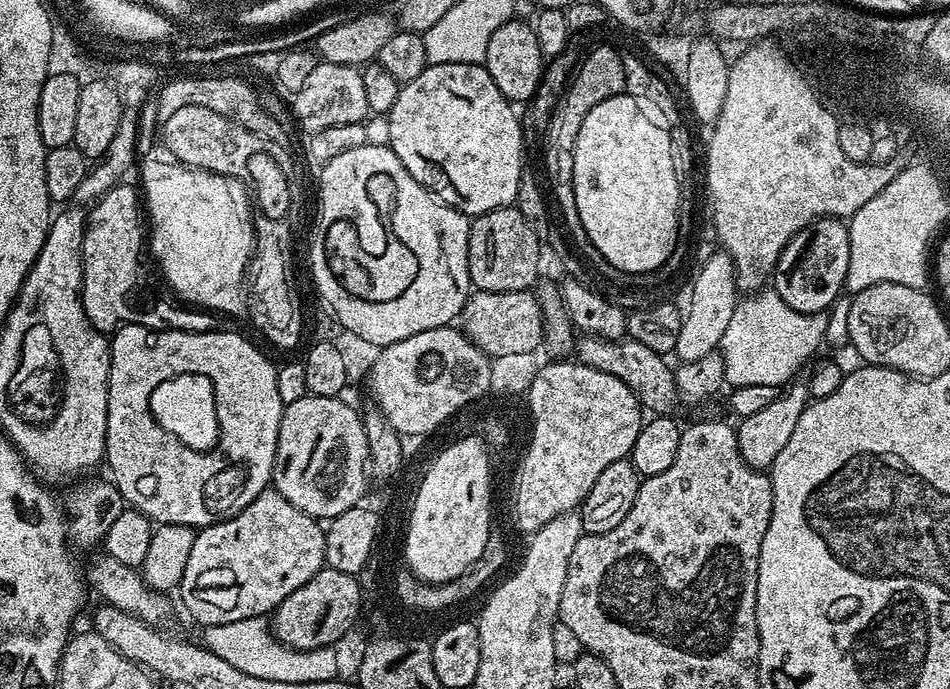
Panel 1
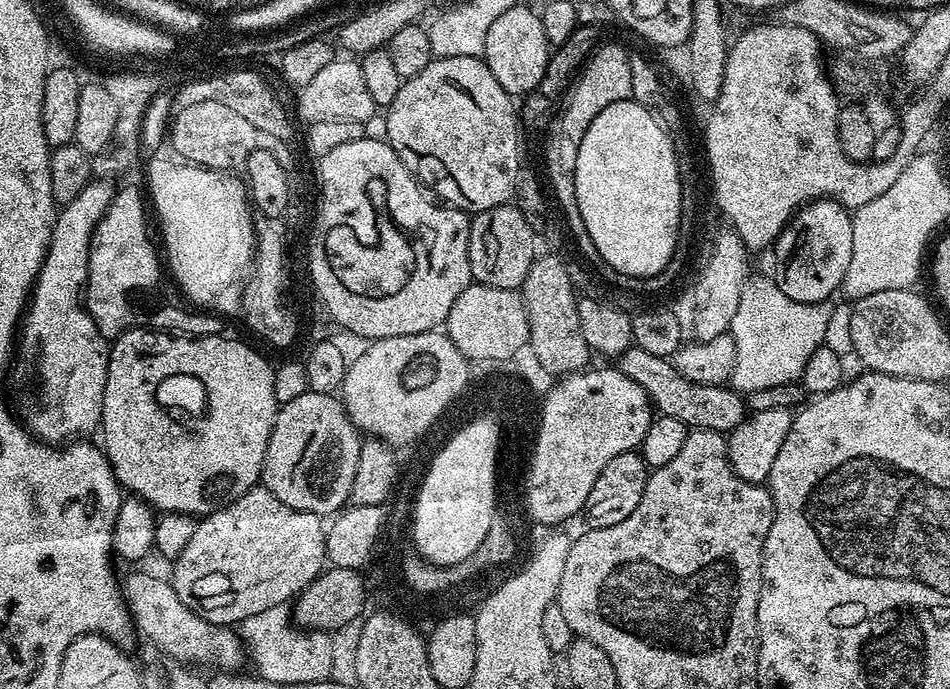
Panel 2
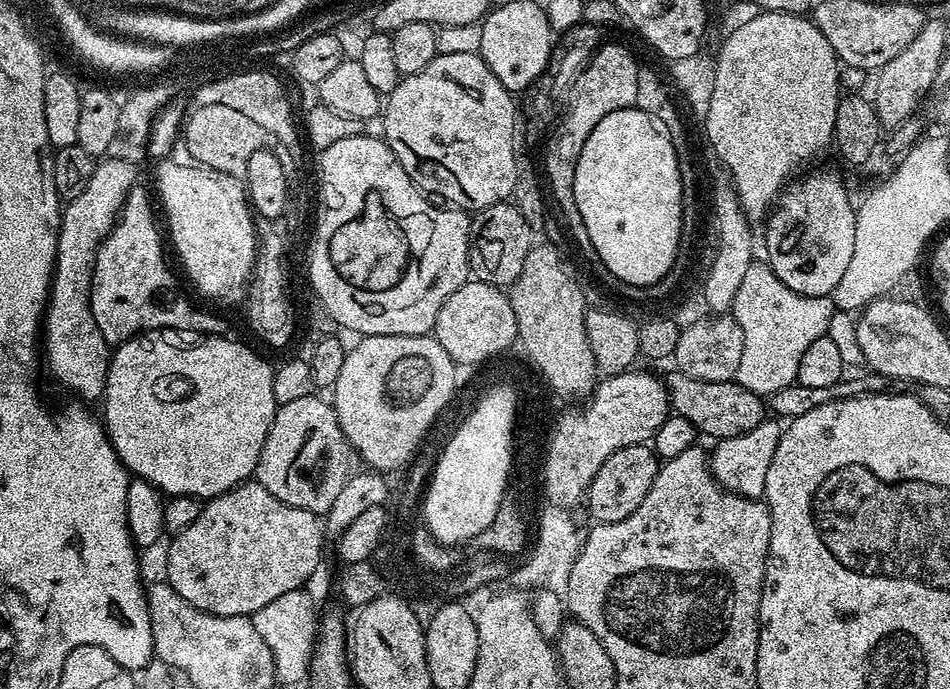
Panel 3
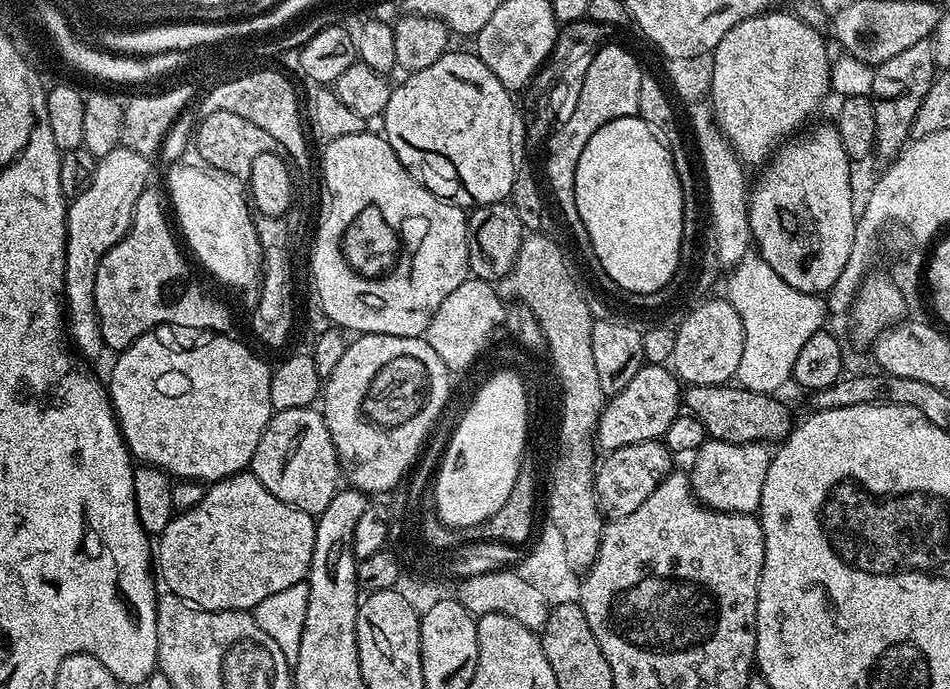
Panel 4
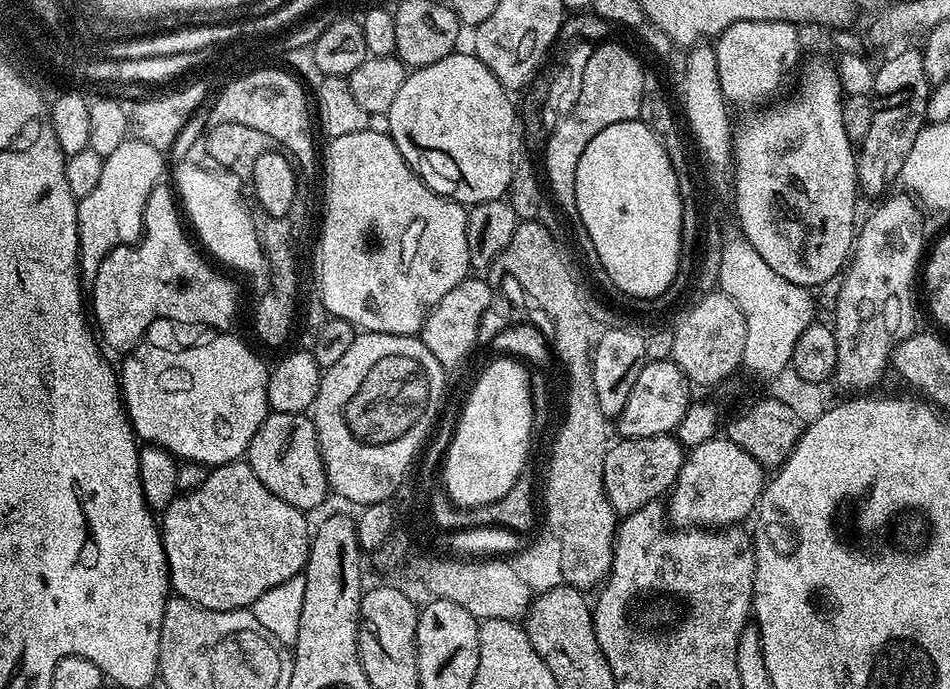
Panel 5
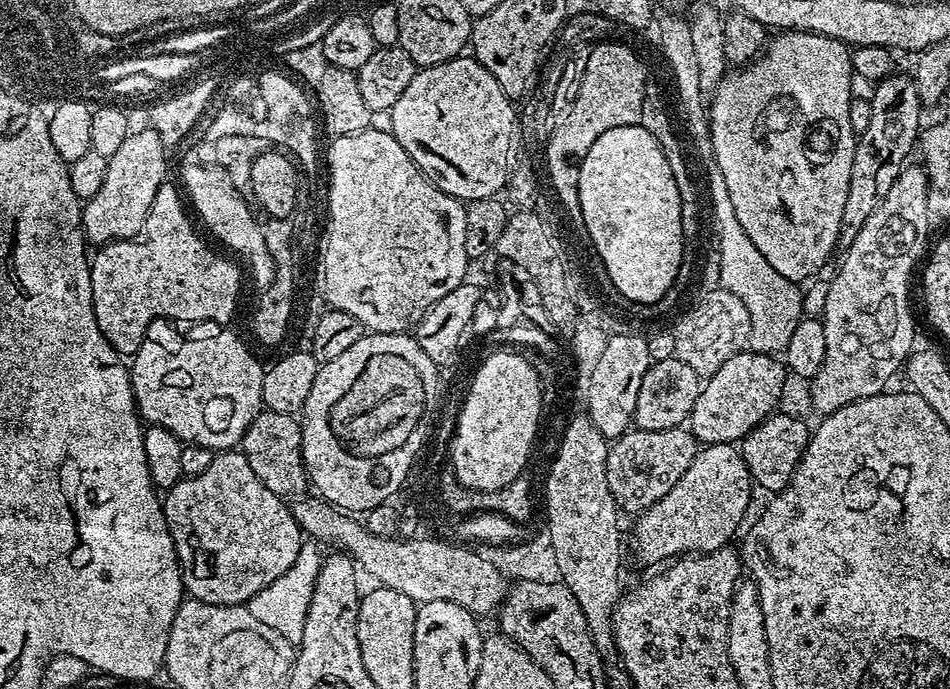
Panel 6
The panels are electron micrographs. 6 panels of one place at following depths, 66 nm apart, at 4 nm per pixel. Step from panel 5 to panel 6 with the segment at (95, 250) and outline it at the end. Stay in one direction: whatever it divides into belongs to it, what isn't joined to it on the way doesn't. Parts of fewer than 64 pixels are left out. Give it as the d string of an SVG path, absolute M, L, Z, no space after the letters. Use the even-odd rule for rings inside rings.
M144 126L141 132L129 131L126 142L108 157L102 190L98 190L94 198L83 201L80 223L84 225L84 238L89 245L103 246L113 240L130 240L140 235L154 194L158 194L166 182L168 160L164 156L167 155L162 138L158 138L151 126Z

